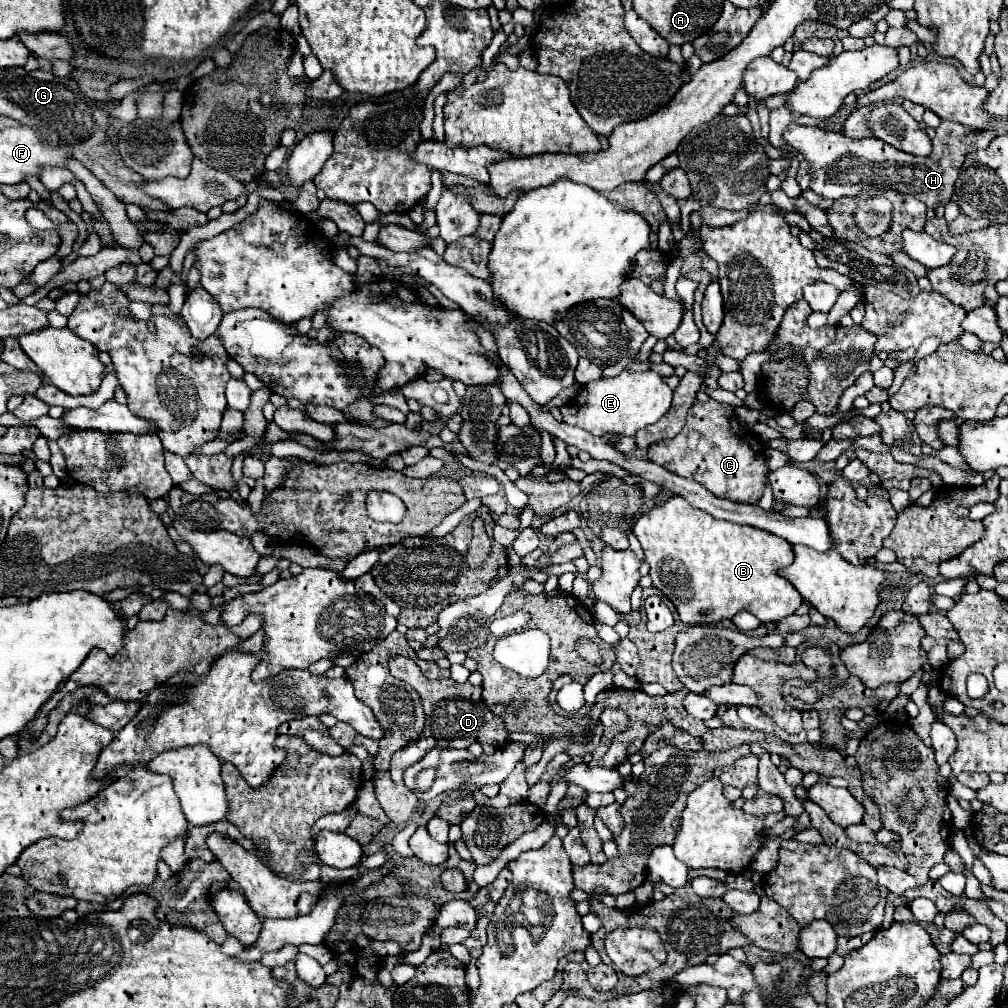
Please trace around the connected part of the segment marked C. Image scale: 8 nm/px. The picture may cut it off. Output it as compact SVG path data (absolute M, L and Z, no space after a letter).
M696 399L688 411L684 429L674 439L664 439L648 447L648 459L680 477L696 479L720 499L750 505L760 501L768 475L766 453L760 439L738 423L734 407L714 399L706 403Z

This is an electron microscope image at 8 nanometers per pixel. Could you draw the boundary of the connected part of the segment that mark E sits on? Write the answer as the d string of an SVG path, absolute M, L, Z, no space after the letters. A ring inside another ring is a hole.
M622 371L612 379L590 381L578 391L578 397L560 407L562 419L568 425L580 427L596 437L602 437L610 431L624 431L620 435L634 435L638 429L656 423L668 409L672 401L672 389L662 381L662 375L656 371Z

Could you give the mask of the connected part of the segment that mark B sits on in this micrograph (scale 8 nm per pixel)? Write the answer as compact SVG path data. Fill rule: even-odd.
M672 497L664 505L654 505L650 513L642 515L636 521L634 535L638 537L644 549L644 559L650 565L652 585L674 603L682 623L688 625L718 623L722 619L732 619L738 611L750 611L762 623L770 623L792 615L802 605L800 593L776 573L778 567L790 565L794 559L792 545L786 539L780 539L778 535L758 531L756 527L714 519L712 515L694 509L692 505L686 503L686 499L680 497Z

